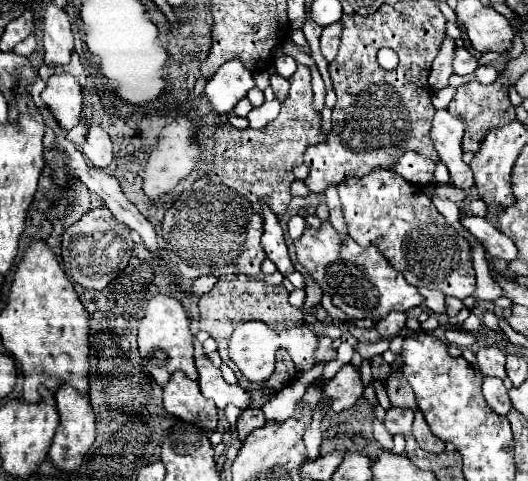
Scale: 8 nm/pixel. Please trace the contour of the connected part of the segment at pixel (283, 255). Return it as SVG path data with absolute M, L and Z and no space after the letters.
M265 205L263 207L263 221L265 221L265 233L261 237L261 243L263 243L263 249L267 253L267 257L277 265L277 269L281 273L293 273L295 267L289 259L289 253L287 253L287 245L285 245L285 239L283 239L283 229L279 225L279 219L269 211L269 207Z

